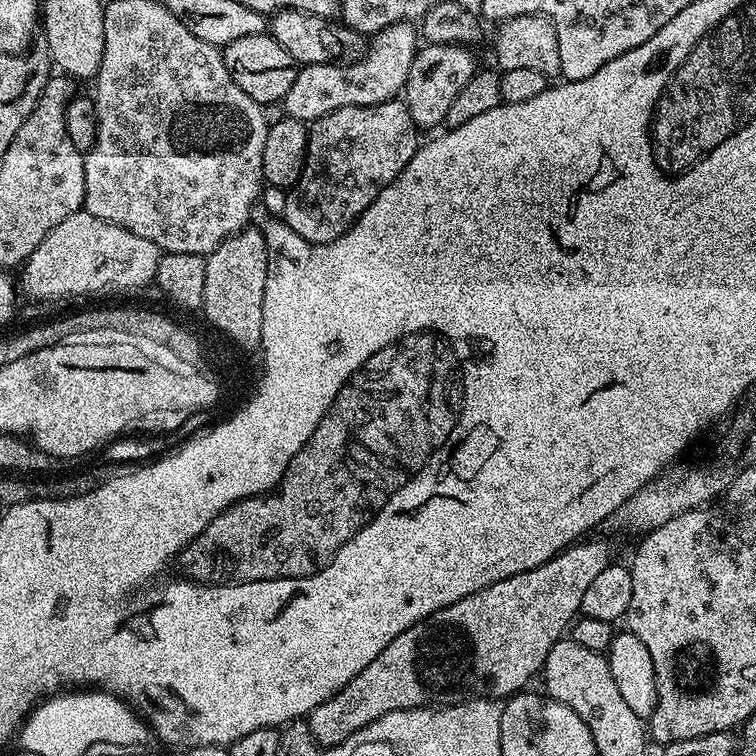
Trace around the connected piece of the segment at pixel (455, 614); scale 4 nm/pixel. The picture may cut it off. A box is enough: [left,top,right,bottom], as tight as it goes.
[306,539,614,750]

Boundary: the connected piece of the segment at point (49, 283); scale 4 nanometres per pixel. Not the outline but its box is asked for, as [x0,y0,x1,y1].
[18,211,162,300]

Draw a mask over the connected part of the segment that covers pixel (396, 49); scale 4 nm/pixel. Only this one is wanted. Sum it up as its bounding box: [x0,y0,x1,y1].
[282,23,418,122]

